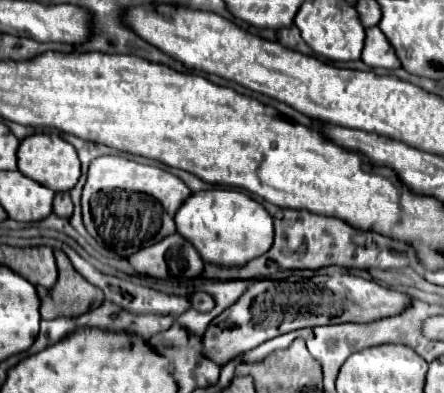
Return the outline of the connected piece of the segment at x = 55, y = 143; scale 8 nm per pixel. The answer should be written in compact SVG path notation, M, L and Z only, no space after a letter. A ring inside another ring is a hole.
M29 135L21 141L17 151L17 169L31 177L33 181L39 181L41 185L53 189L53 191L69 191L77 183L81 175L81 163L77 157L77 151L71 143L63 141L59 135Z

